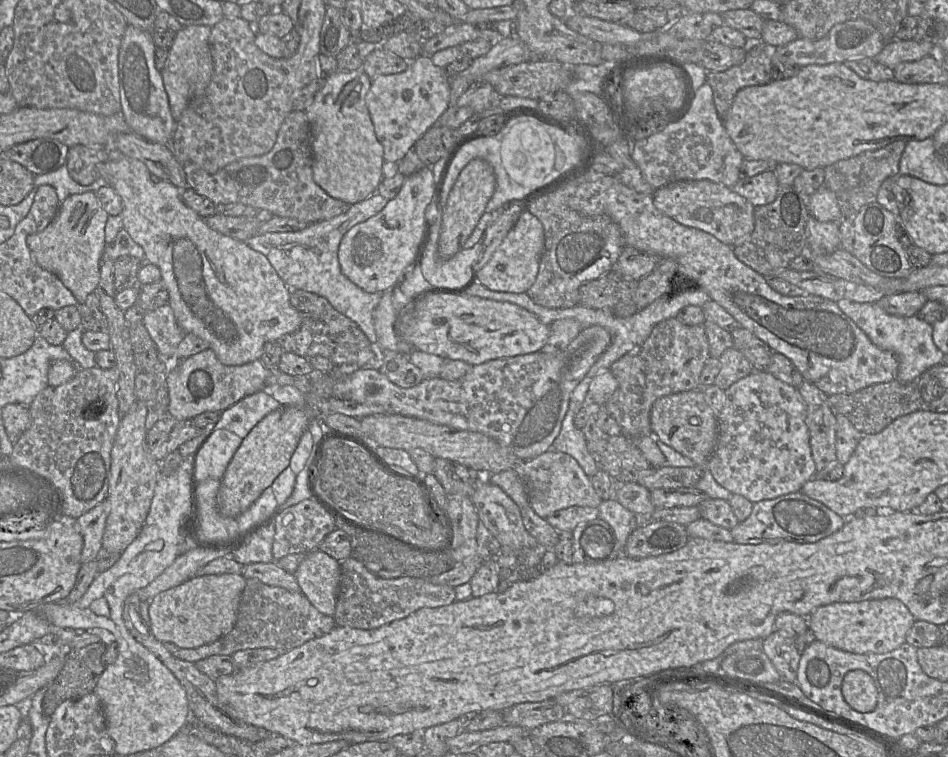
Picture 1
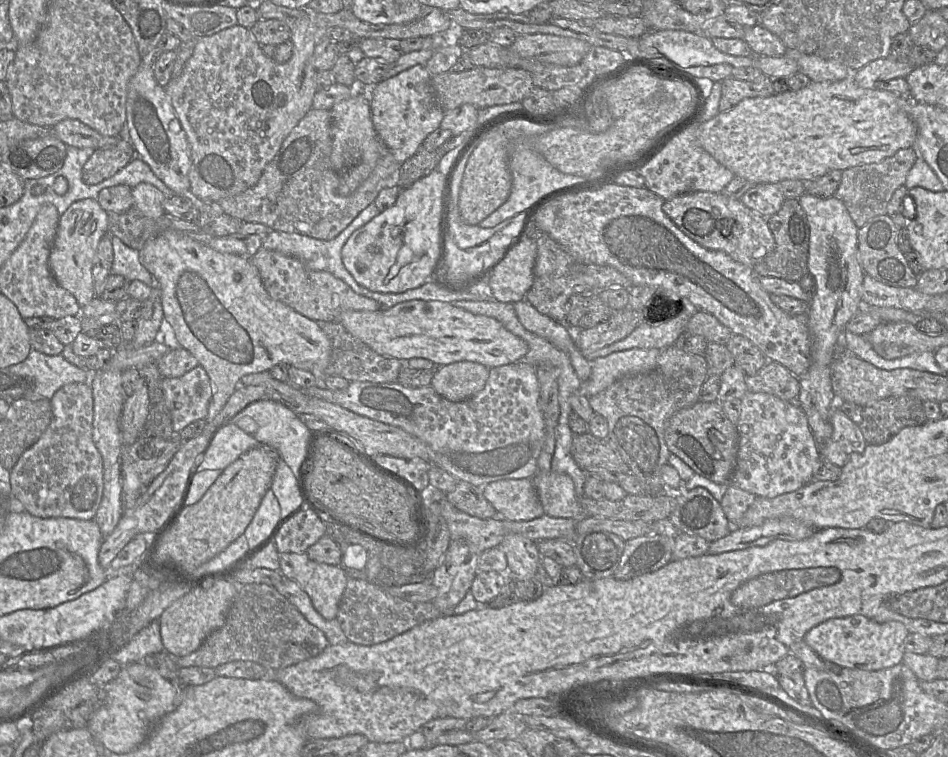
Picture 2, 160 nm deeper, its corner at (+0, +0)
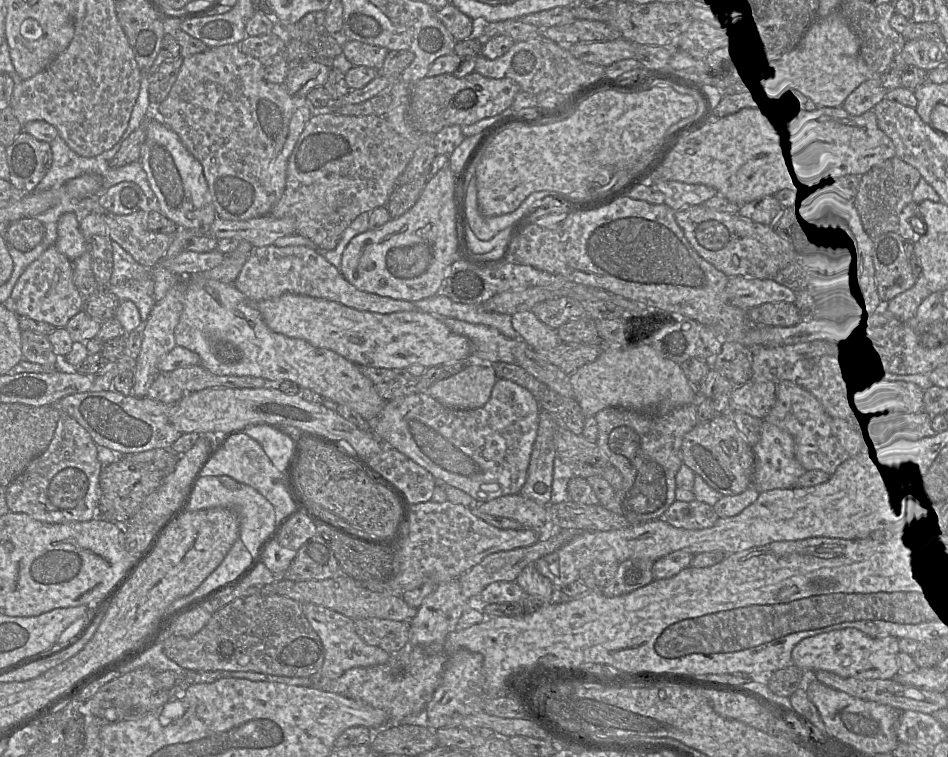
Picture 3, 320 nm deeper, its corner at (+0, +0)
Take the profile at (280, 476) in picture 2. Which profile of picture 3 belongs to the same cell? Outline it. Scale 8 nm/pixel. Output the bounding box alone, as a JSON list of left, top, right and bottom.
[200,431,295,523]

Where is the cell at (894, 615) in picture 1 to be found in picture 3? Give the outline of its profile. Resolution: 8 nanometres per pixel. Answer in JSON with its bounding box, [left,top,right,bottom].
[792,628,900,679]

